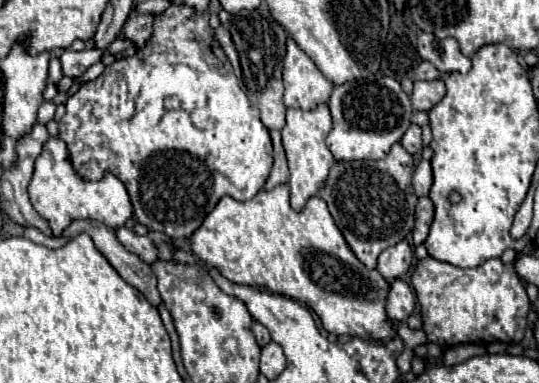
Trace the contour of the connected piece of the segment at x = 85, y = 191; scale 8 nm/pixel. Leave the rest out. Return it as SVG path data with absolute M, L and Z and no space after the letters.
M50 137L44 143L42 153L34 163L34 177L30 181L28 191L34 209L44 219L48 219L54 235L60 235L62 229L76 219L94 219L110 229L116 229L132 217L132 203L124 183L112 173L104 173L100 181L82 179L72 167L66 143L60 137Z

